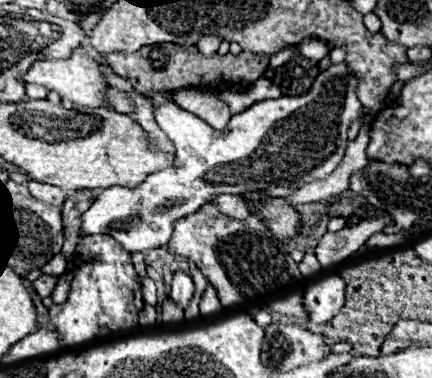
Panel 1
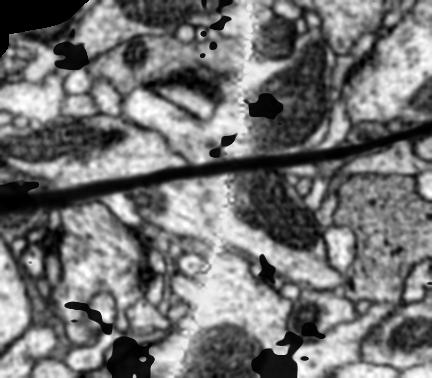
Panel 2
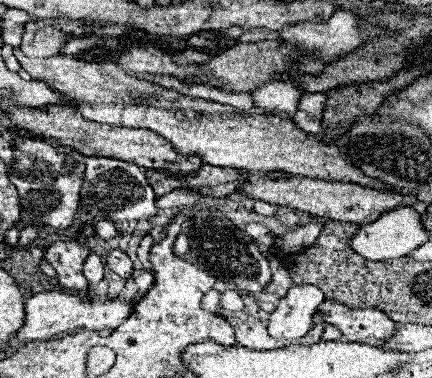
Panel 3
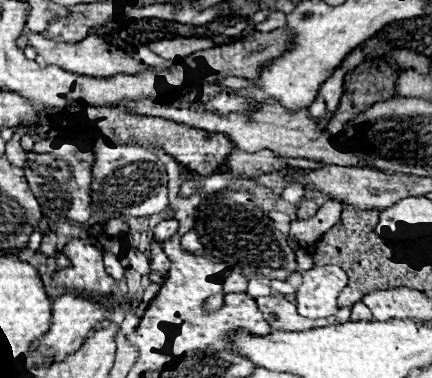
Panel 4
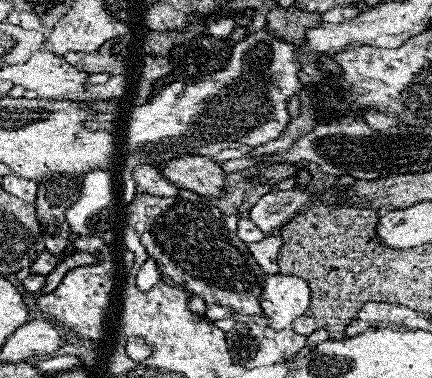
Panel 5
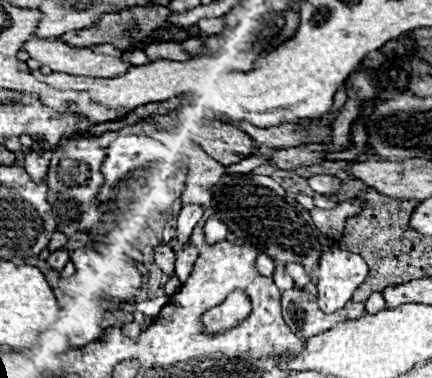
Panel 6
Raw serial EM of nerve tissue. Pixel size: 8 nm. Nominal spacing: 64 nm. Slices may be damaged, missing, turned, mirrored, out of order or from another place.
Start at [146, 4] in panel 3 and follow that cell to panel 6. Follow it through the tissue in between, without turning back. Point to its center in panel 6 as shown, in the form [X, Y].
[187, 2]

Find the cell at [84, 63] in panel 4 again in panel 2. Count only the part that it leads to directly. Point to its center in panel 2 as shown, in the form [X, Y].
[36, 103]

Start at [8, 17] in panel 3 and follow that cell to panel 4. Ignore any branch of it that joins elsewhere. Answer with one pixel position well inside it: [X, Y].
[42, 10]

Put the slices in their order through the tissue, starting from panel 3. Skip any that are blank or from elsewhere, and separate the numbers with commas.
3, 4, 6, 5, 1, 2

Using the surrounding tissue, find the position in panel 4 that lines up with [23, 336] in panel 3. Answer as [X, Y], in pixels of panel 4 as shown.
[57, 339]

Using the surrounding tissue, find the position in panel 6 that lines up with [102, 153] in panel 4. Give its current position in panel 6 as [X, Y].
[120, 150]

